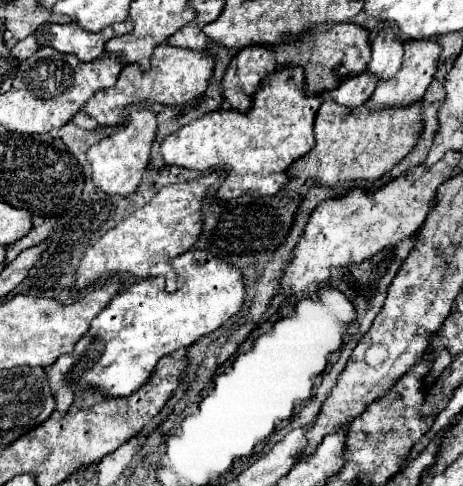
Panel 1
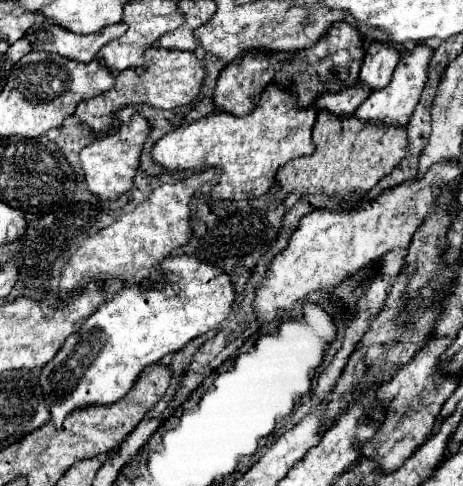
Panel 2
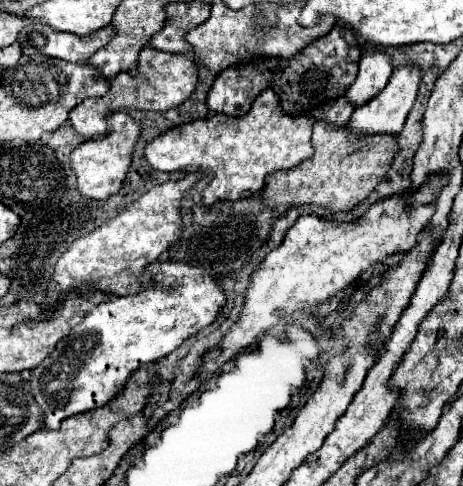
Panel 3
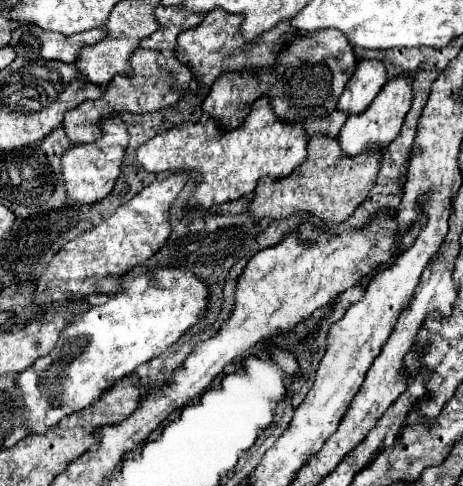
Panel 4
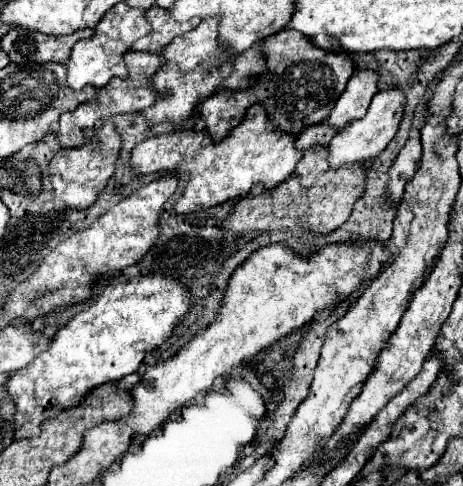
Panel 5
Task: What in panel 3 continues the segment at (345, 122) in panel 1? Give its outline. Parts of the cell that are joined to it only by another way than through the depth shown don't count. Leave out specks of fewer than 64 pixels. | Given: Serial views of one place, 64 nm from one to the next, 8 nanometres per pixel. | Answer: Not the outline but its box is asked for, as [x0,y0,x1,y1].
[260,122,396,212]

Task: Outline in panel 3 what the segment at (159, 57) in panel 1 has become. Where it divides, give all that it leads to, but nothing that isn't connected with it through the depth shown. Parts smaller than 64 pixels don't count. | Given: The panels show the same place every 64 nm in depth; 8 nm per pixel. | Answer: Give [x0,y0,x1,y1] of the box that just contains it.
[70,48,198,138]

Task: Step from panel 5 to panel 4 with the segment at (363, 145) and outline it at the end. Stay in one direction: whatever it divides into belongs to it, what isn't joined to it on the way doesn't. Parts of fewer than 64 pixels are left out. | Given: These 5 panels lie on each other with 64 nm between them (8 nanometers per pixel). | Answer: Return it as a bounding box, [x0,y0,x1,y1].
[338,76,412,158]

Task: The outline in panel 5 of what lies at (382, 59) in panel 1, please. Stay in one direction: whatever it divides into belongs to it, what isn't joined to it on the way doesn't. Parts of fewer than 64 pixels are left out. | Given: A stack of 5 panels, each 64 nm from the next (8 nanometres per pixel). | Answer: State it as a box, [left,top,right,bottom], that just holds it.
[326,70,378,132]

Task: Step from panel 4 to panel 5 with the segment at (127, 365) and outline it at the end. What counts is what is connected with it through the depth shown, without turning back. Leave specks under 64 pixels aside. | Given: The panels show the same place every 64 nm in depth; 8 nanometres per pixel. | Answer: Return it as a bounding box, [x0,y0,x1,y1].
[6,276,190,440]

